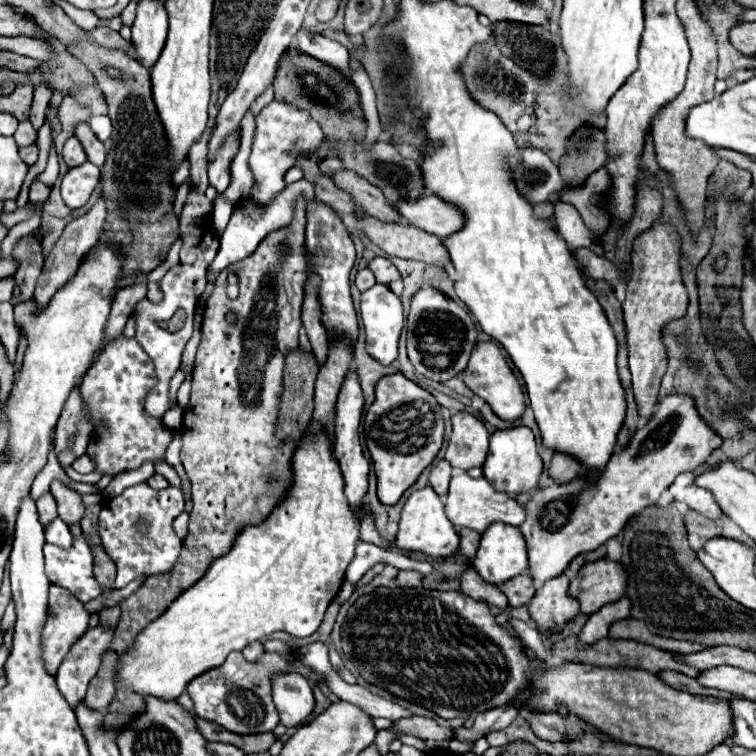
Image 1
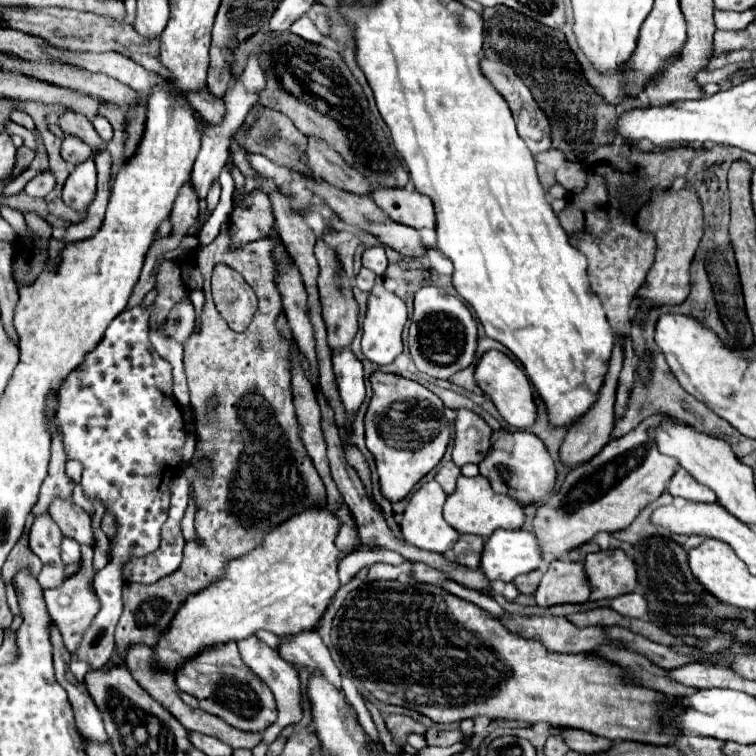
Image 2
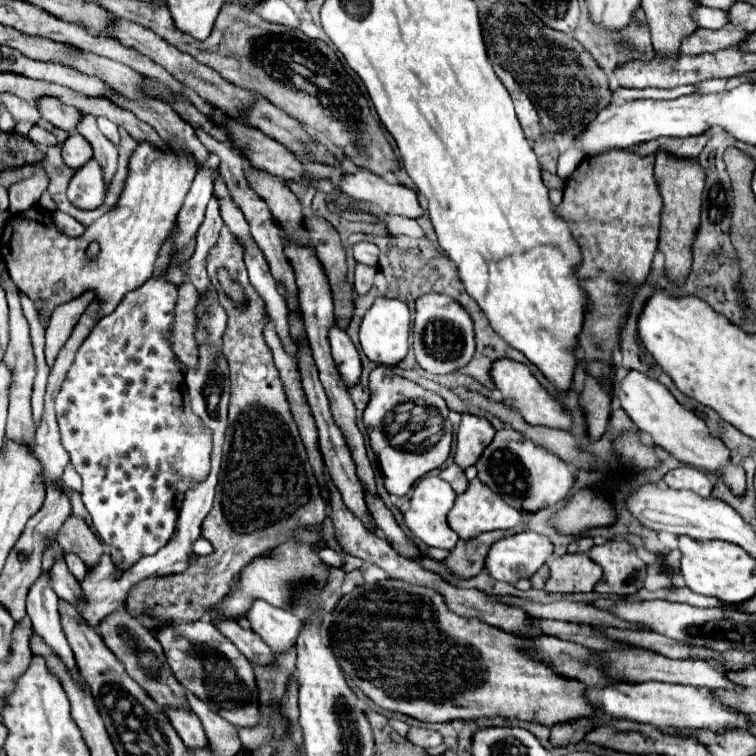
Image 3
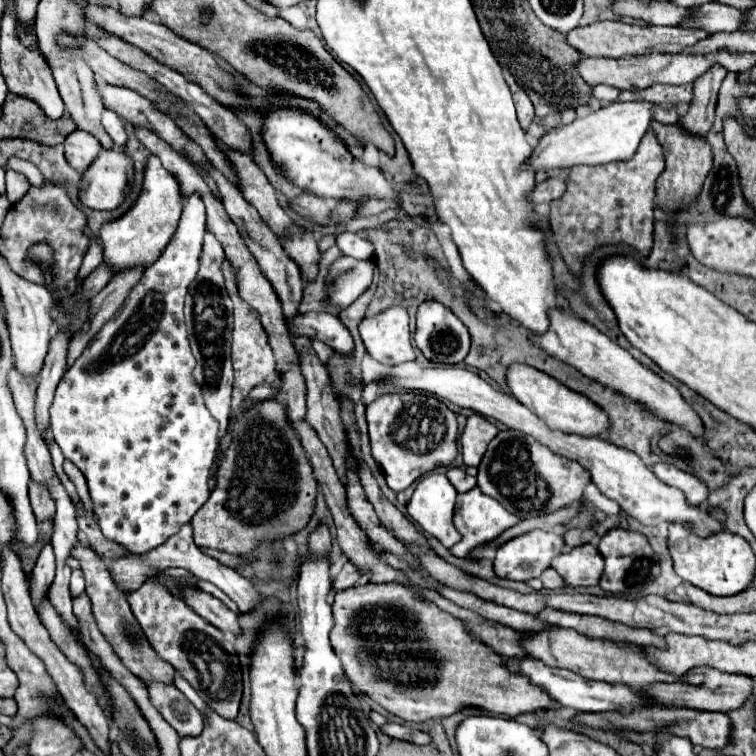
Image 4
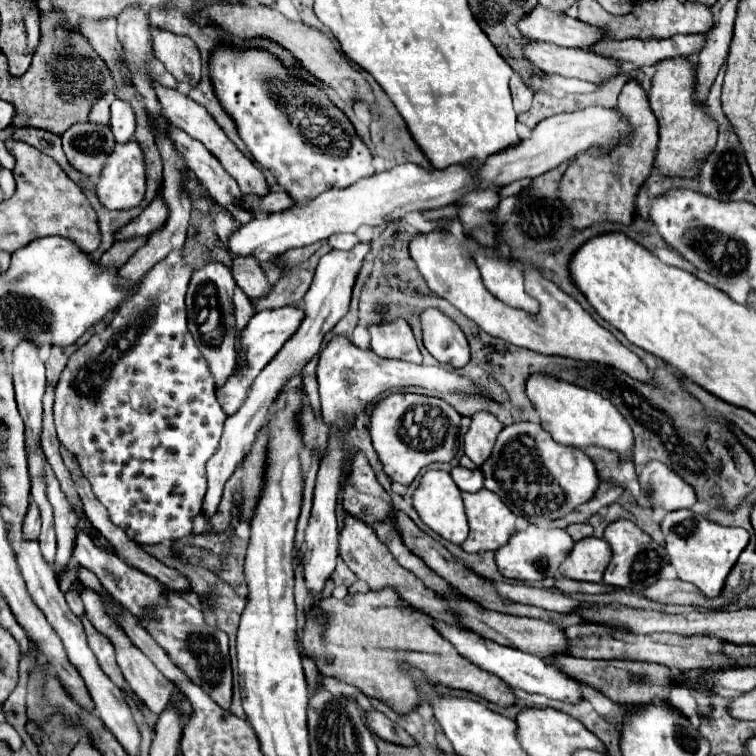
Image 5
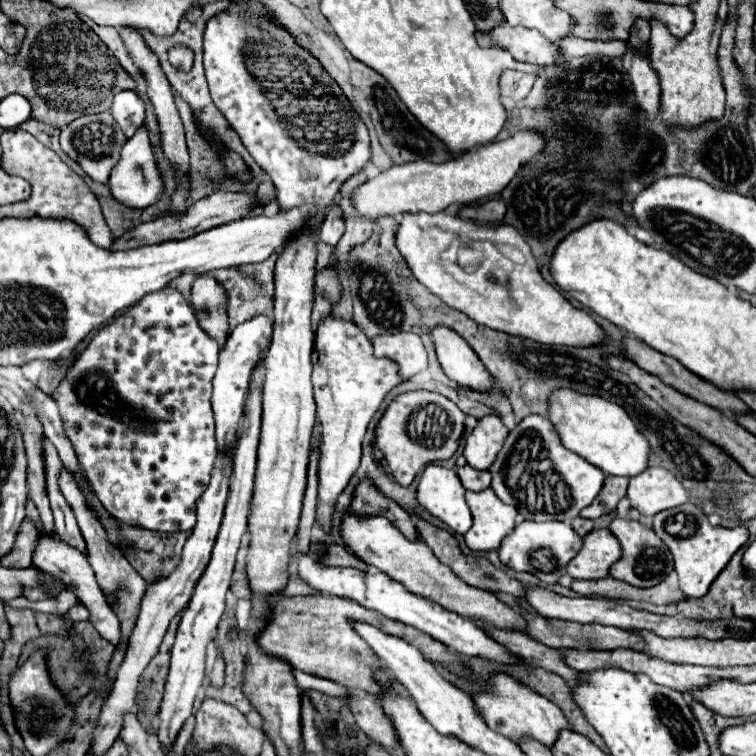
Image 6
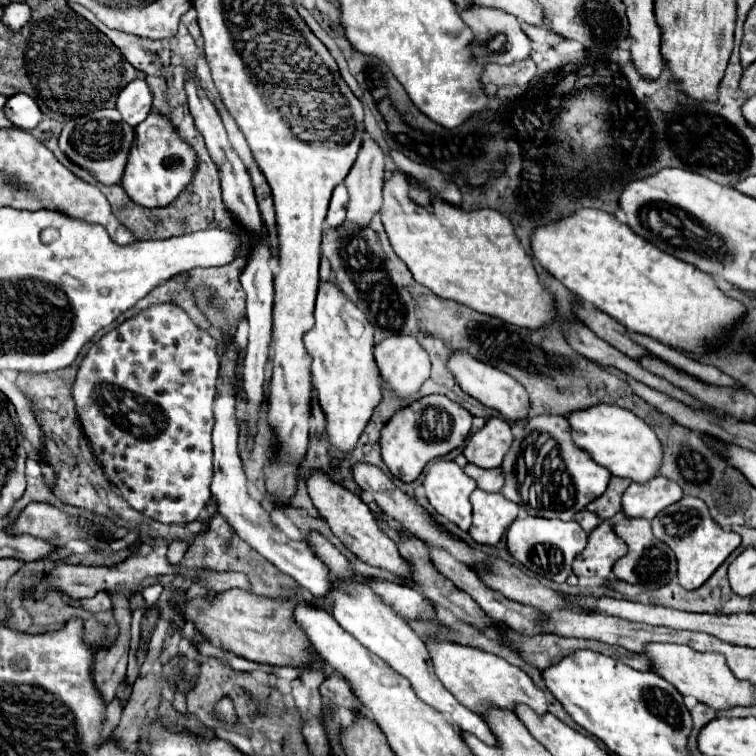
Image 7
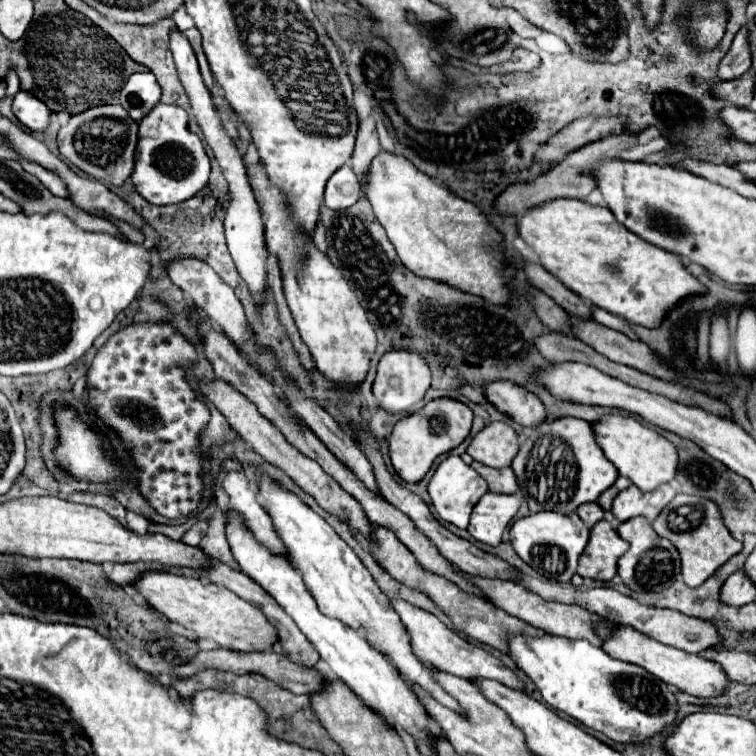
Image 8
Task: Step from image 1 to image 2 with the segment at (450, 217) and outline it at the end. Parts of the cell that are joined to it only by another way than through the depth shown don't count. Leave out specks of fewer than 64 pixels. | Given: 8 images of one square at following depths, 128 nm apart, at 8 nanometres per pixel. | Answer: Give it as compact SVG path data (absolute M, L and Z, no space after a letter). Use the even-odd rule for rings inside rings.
M374 188L370 198L392 220L412 228L436 228L434 204L420 192L408 192L406 188Z

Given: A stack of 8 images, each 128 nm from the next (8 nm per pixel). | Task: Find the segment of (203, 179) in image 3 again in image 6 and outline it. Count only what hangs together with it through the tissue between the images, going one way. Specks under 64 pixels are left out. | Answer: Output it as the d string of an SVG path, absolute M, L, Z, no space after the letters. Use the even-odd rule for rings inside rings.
M168 286L168 288L162 288L160 292L144 296L140 304L134 304L132 308L128 308L128 312L122 312L116 320L112 320L112 324L100 328L90 340L88 348L76 358L66 378L58 384L54 400L60 408L64 434L72 442L78 462L84 470L84 476L92 484L98 500L118 522L124 522L126 526L156 530L156 532L186 532L196 526L196 500L204 494L208 486L212 464L218 454L216 438L214 438L214 414L210 408L212 378L216 374L216 366L218 366L218 344L212 338L208 338L208 334L198 326L194 312L190 304L184 300L184 296L178 290Z

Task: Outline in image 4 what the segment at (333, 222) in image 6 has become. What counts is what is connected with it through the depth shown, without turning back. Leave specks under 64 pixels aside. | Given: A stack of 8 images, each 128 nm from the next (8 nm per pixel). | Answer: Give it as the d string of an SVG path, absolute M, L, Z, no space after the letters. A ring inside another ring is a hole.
M356 232L338 234L338 248L342 250L342 254L352 256L356 260L370 260L374 256L372 242Z

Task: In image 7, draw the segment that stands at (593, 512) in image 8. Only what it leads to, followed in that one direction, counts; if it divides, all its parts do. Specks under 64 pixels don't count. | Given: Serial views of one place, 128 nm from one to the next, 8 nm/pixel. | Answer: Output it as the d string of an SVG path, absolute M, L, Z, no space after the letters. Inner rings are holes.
M580 510L580 512L574 516L574 520L584 528L584 532L586 532L586 534L588 534L588 532L592 532L592 530L600 524L600 518L598 518L596 514L588 512L588 510Z

